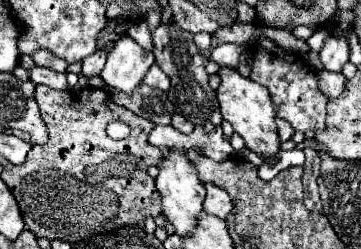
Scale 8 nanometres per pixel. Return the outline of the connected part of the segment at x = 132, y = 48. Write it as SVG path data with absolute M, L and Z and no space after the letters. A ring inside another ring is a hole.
M123 35L109 49L101 77L109 87L117 87L123 93L131 93L143 81L143 75L153 63L155 59L151 51L145 51L129 35Z

